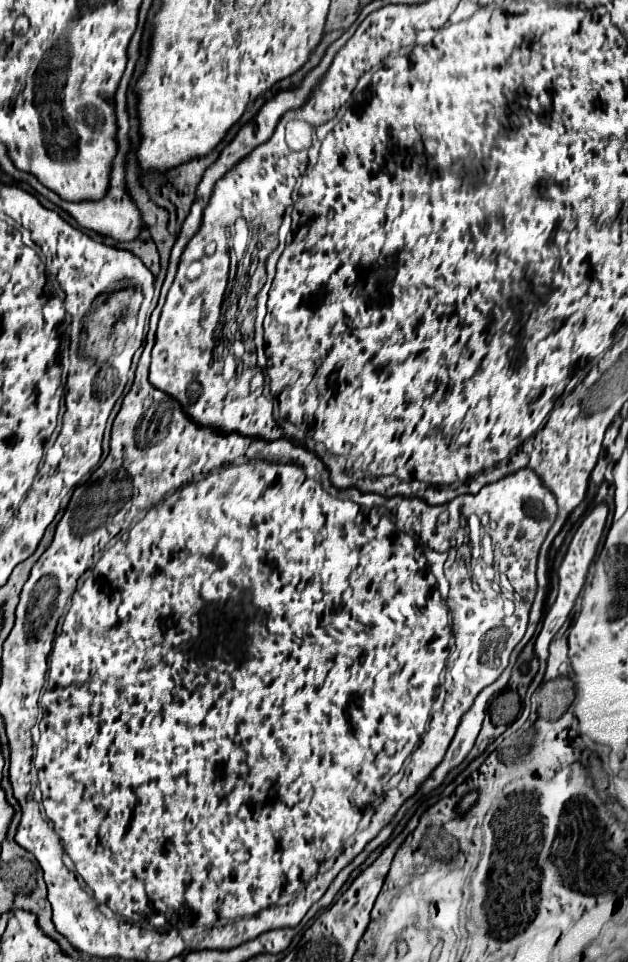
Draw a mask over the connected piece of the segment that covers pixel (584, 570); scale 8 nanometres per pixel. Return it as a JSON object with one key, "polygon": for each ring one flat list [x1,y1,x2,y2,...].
{"polygon":[[598,503,594,509,590,509,590,511,586,513,586,517,582,519,582,523,580,523,578,531,574,533,574,539,572,539,572,543,570,543,570,547,568,547,568,551,566,551,566,557,564,557,564,561,562,561,560,565,560,571,558,571,558,573,560,573,558,599,556,599,554,605,546,611,544,623,542,623,542,631,540,631,540,635,538,635,538,639,536,639,536,645,534,645,534,653,536,653,538,661,540,661,540,671,538,671,538,675,534,677,532,687,540,685,540,681,542,681,542,677,544,677,544,671,546,671,548,645,550,645,552,637,560,631,560,627,566,623,566,619,568,619,568,615,570,615,570,611,572,611,572,607,574,607,574,603,576,603,576,597,578,597,578,593,580,593,582,587,584,587,584,581,586,581,590,563,592,563,592,559,594,559,594,555,596,555,596,549,598,549,598,543,600,543,600,539,602,539,602,531,604,531,604,525,606,525,606,517,608,517,608,507,606,507,606,503]]}

